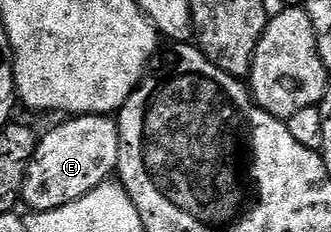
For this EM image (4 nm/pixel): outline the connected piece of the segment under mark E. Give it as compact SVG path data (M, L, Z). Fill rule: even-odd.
M105 114L71 116L63 120L60 126L42 131L37 148L33 152L33 160L29 160L29 168L25 172L25 184L21 195L22 205L24 207L27 205L28 211L40 214L81 200L81 196L93 192L118 171L120 148L119 123L114 117Z

